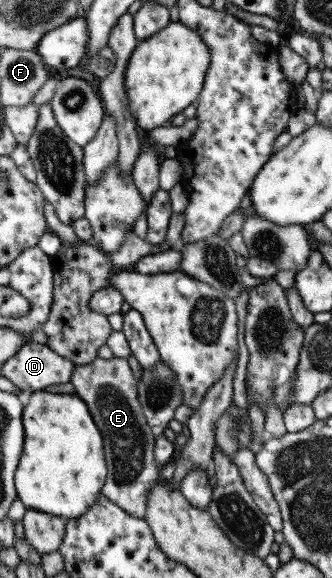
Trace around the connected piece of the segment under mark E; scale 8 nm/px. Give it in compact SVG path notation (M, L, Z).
M95 357L87 364L74 365L69 382L73 385L74 393L85 403L95 426L97 426L97 430L101 433L107 474L100 493L109 502L115 504L117 508L125 510L127 514L134 517L143 519L147 506L147 493L160 481L160 466L156 464L154 459L154 436L143 416L143 411L138 401L136 380L131 373L131 369L129 369L129 365L127 365L127 359Z

